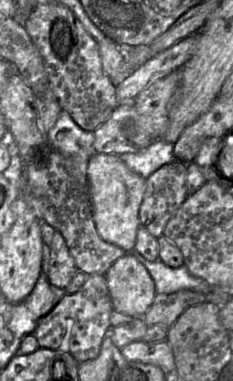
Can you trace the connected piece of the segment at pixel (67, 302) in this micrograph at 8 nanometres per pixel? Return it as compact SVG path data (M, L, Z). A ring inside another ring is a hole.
M89 275L76 293L65 294L56 306L39 320L34 331L39 348L69 353L78 363L95 359L99 355L104 337L110 333L112 311L105 276Z

